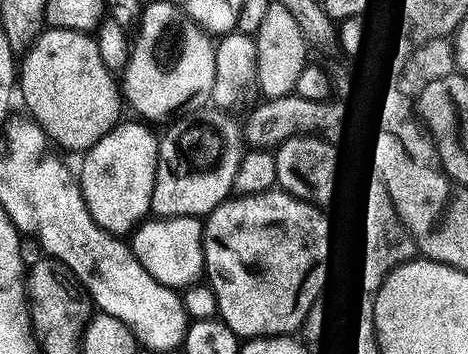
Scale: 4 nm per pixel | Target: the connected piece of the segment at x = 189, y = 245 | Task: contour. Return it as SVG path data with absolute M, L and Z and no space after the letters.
M197 216L149 218L131 232L130 246L142 269L146 269L156 283L183 289L201 282L204 275L204 224Z

